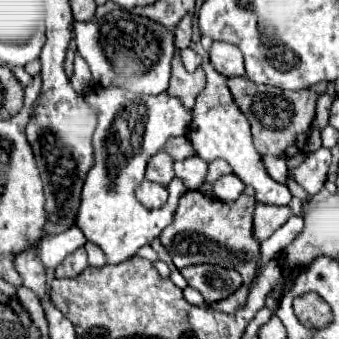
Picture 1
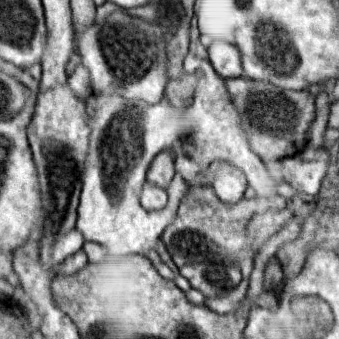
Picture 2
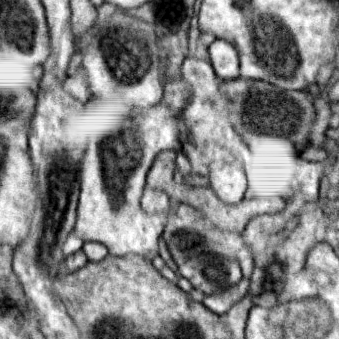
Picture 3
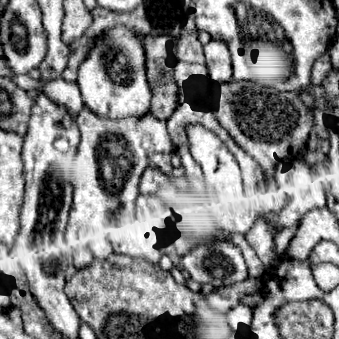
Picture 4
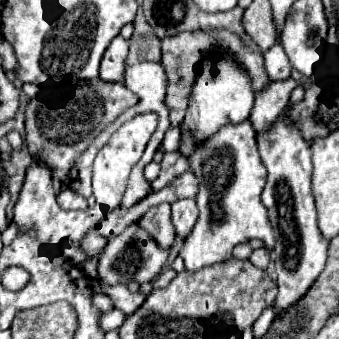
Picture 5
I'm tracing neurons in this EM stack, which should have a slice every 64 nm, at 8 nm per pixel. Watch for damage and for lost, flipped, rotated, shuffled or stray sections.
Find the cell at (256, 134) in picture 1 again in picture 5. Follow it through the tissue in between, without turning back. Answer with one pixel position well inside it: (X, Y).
(61, 121)

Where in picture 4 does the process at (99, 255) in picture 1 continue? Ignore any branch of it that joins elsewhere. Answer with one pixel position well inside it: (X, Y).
(99, 249)

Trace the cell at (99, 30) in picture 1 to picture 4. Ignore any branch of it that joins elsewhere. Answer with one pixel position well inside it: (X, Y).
(113, 81)

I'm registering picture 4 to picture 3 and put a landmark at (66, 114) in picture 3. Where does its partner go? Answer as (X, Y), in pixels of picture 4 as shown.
(60, 115)

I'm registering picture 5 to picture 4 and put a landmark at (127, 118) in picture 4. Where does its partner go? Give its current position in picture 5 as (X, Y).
(205, 117)

